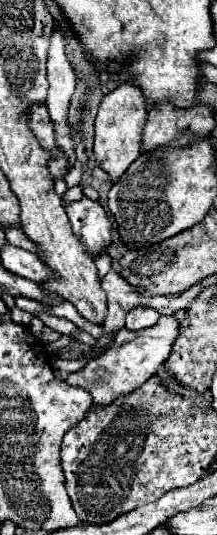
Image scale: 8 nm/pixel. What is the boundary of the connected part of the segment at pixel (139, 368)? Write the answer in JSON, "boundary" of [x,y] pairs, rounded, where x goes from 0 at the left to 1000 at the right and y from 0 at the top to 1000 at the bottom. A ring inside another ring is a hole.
{"boundary":[[[747,589],[719,607],[682,615],[645,615],[645,619],[599,619],[562,611],[525,626],[525,645],[498,656],[479,656],[461,667],[415,671],[378,693],[323,697],[304,716],[396,723],[433,742],[433,757],[498,757],[544,738],[608,735],[691,701],[728,693],[756,671],[774,671],[793,656],[793,641],[820,630],[820,622],[829,622],[829,600],[802,589]]]}

